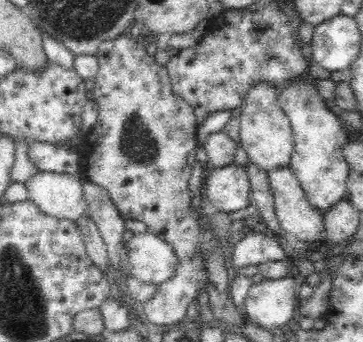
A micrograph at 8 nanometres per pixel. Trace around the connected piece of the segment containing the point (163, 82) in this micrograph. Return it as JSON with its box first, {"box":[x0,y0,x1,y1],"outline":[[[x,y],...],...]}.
{"box":[78,34,232,324],"outline":[[[123,34],[104,40],[98,45],[94,56],[98,60],[98,74],[92,79],[91,85],[99,115],[98,122],[90,132],[84,134],[78,149],[82,173],[84,177],[106,190],[124,220],[144,222],[148,231],[161,235],[178,253],[178,273],[171,280],[157,285],[156,294],[142,303],[143,311],[152,324],[174,324],[186,318],[186,308],[196,297],[200,286],[205,289],[205,284],[210,281],[225,297],[232,280],[231,273],[224,269],[222,251],[217,249],[213,235],[207,227],[209,221],[197,220],[197,208],[192,210],[188,205],[192,195],[187,189],[187,182],[190,170],[196,162],[199,123],[193,108],[183,98],[174,94],[166,68],[157,64],[154,56],[146,53],[144,43],[139,39]]]}

